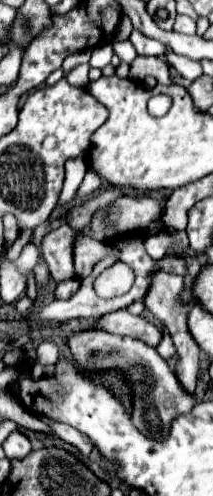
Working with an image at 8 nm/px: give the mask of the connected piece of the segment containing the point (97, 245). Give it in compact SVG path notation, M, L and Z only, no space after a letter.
M79 237L75 243L75 277L79 277L79 281L87 277L105 253L109 253L109 247L101 241L95 241L93 237Z

